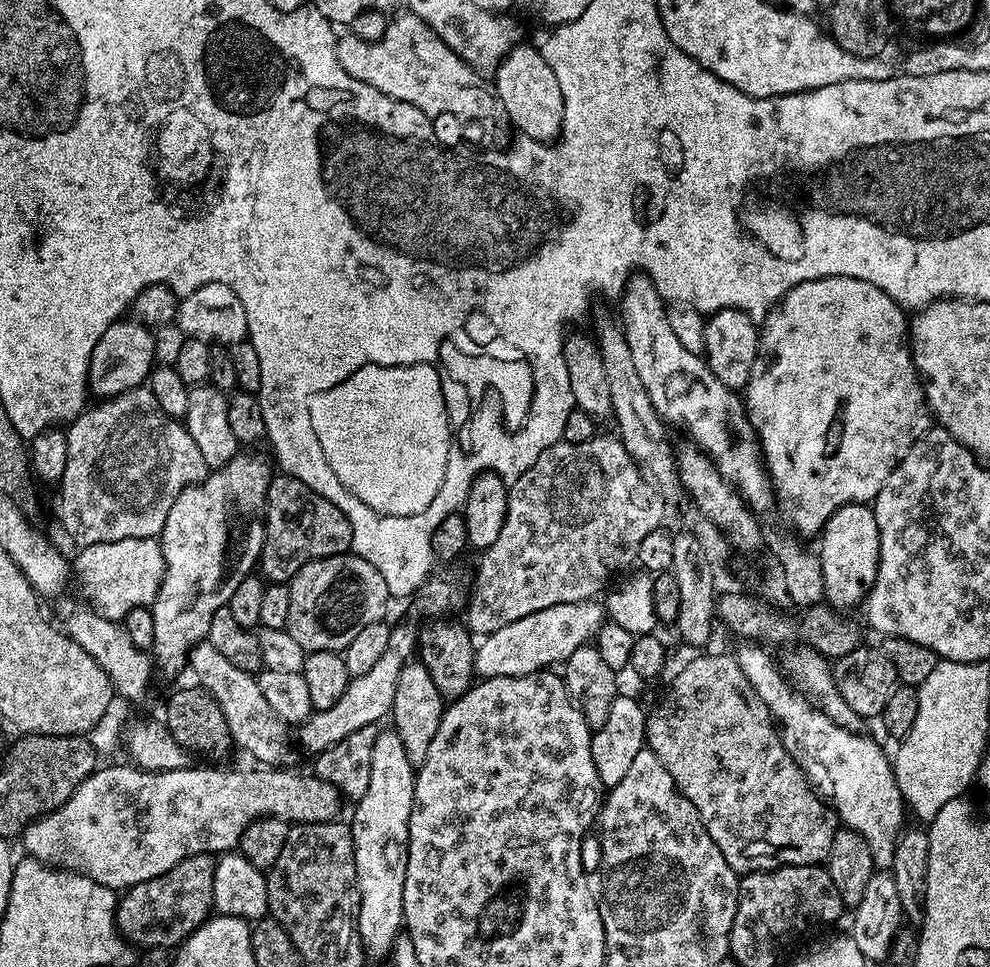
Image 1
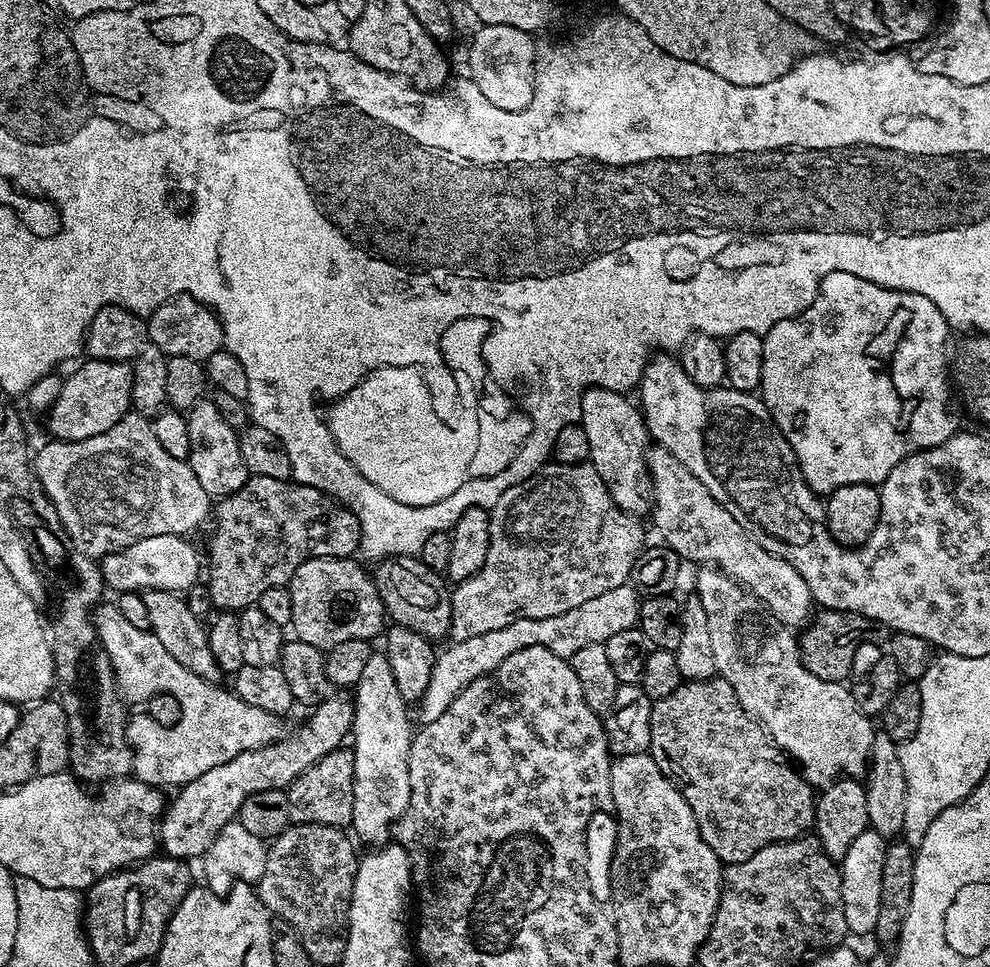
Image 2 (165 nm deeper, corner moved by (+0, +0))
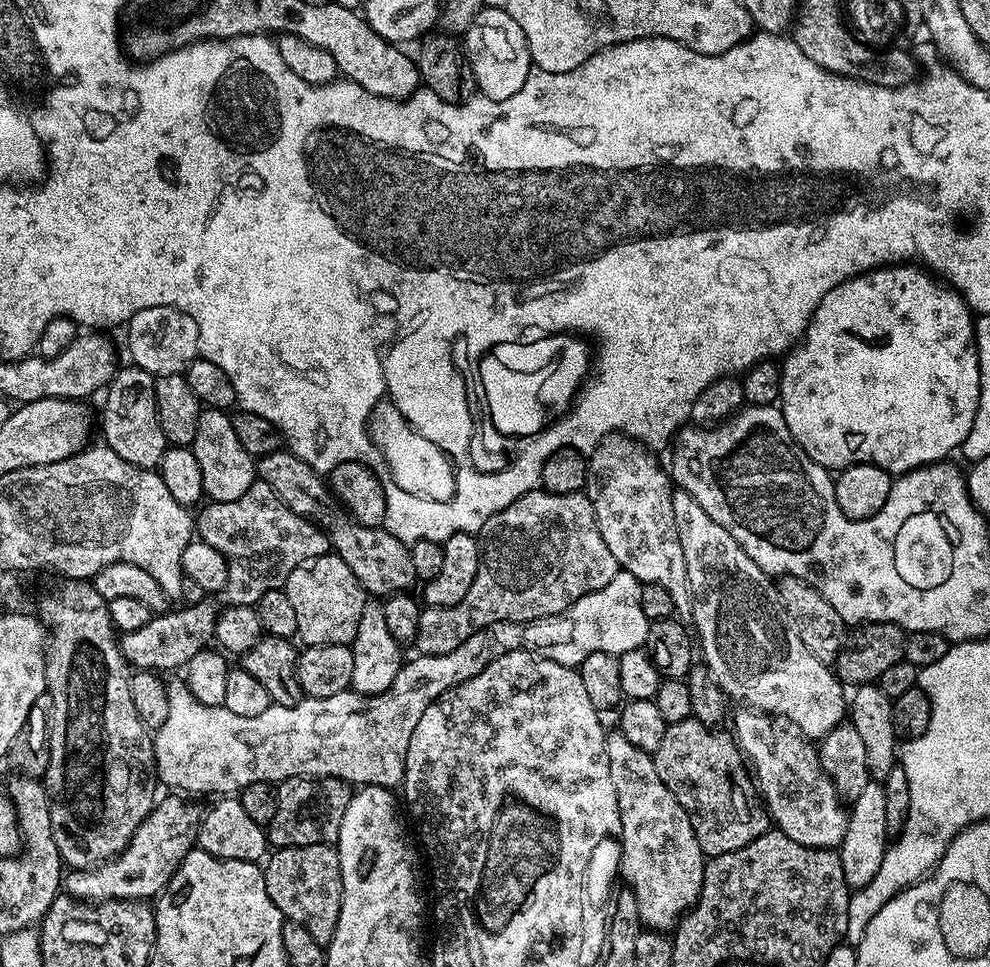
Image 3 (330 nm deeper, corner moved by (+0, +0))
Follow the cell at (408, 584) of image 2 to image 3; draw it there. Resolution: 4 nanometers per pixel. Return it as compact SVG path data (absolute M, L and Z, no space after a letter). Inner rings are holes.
M287 450L271 452L256 460L256 474L259 480L266 482L266 486L270 486L270 490L274 490L274 494L278 494L288 509L294 510L294 514L316 521L322 526L334 519L334 525L328 529L331 549L350 567L365 593L374 594L376 596L373 597L376 598L387 598L397 592L409 591L410 586L415 585L417 579L414 566L411 565L409 547L382 526L362 526L356 521L347 520L343 511L336 513L336 500L325 479L321 473L306 466L302 458Z

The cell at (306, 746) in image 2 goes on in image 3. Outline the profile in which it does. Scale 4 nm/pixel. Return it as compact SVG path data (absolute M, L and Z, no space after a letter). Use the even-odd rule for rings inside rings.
M168 794L164 801L157 803L148 813L138 830L130 838L124 851L114 860L91 870L80 870L66 880L66 890L72 896L82 896L86 902L106 900L127 900L148 902L159 897L177 866L191 852L196 838L197 825L202 816L192 804L187 804L180 794Z

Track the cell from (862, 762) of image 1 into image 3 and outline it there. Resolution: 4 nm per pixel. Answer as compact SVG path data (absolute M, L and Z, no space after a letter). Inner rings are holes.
M677 487L672 494L672 509L674 510L674 526L678 530L678 542L682 542L682 558L686 558L686 574L690 578L690 590L692 591L693 620L691 627L696 628L696 632L700 635L698 638L698 648L704 651L704 660L708 663L711 679L715 680L720 691L725 697L741 700L741 705L747 706L749 709L755 709L757 712L771 713L774 716L784 716L794 726L798 726L809 738L819 738L825 736L830 730L834 730L834 726L842 723L846 716L846 692L842 687L841 681L833 674L829 665L824 664L818 658L814 658L814 654L810 654L810 650L806 650L806 646L802 646L802 638L798 638L798 634L792 629L791 623L778 599L777 593L774 591L774 584L770 576L759 568L755 561L752 560L748 549L738 546L738 542L734 542L734 538L730 534L730 530L722 530L722 526L718 526L718 522L714 522L714 518L710 518L710 514L706 514L706 510L702 510L702 506L698 506L698 502L694 502L694 498L685 488Z

